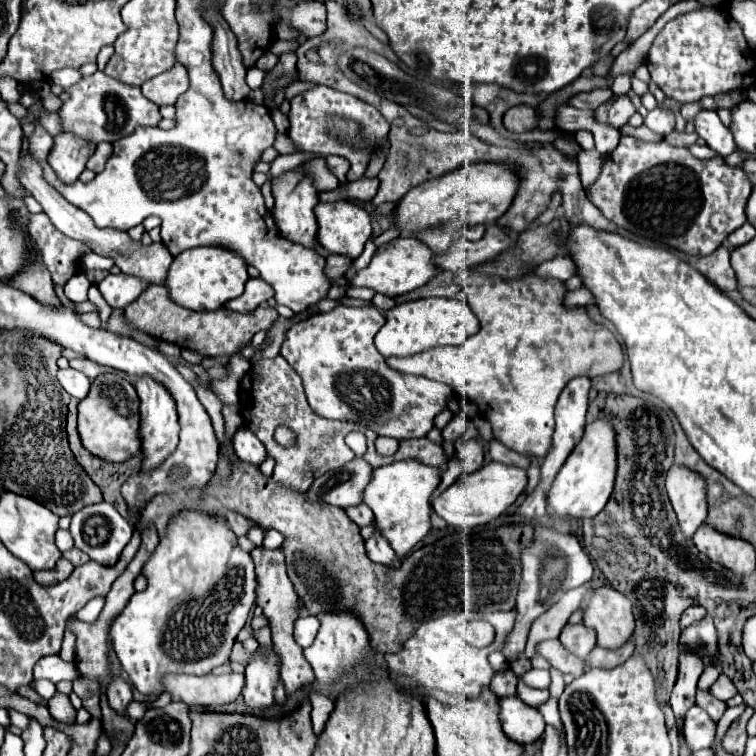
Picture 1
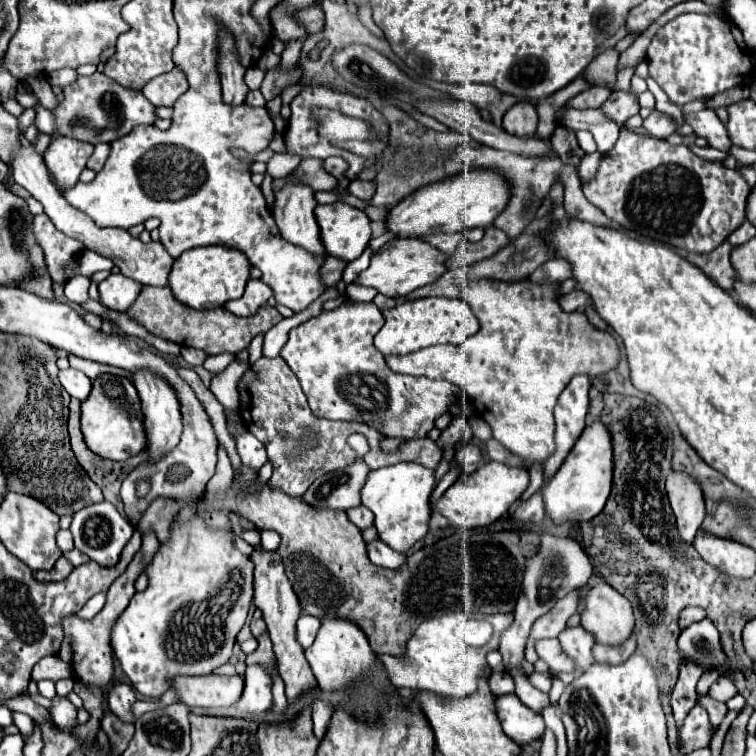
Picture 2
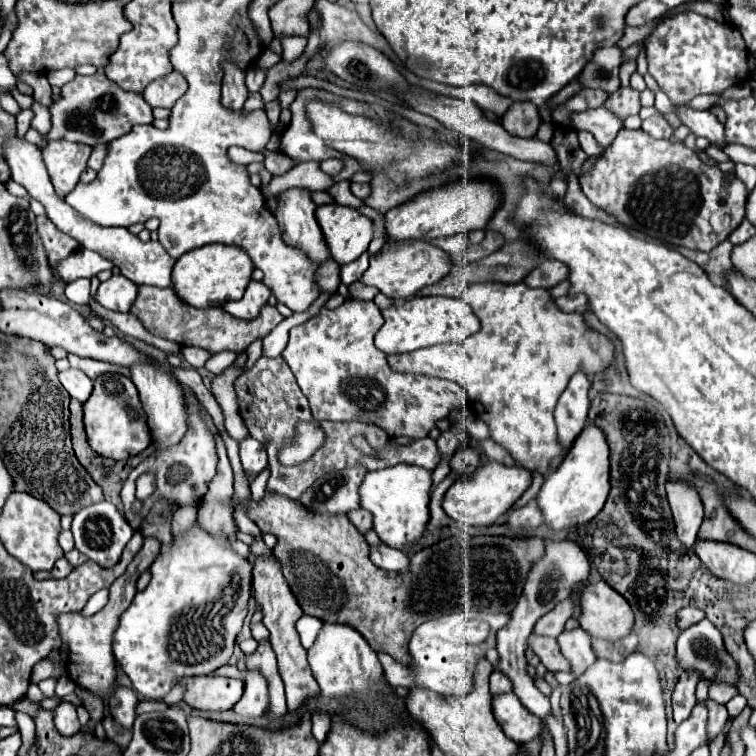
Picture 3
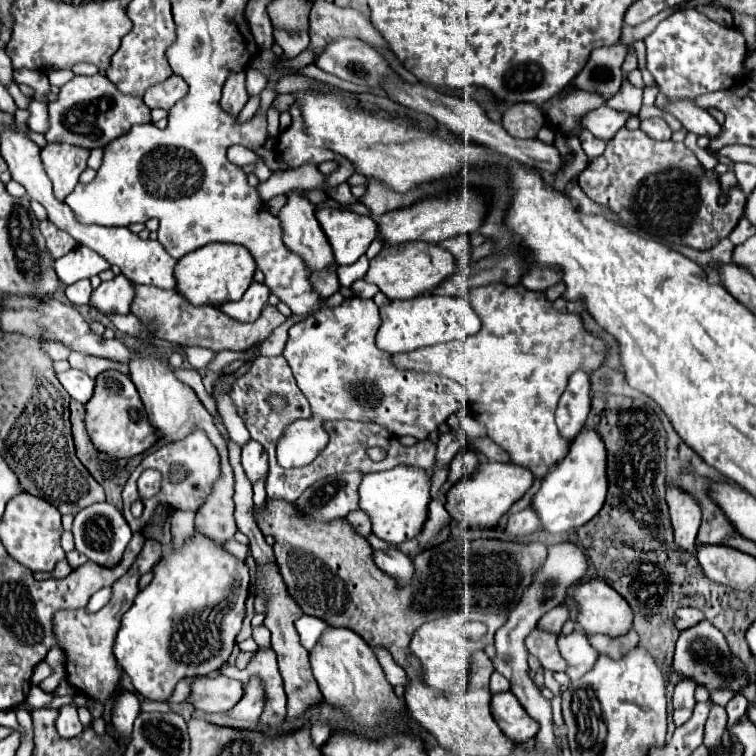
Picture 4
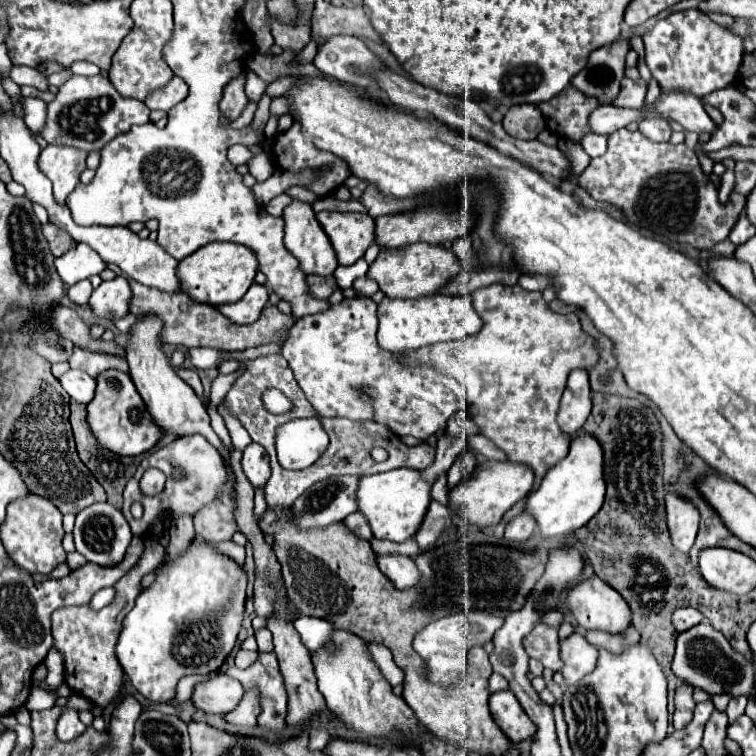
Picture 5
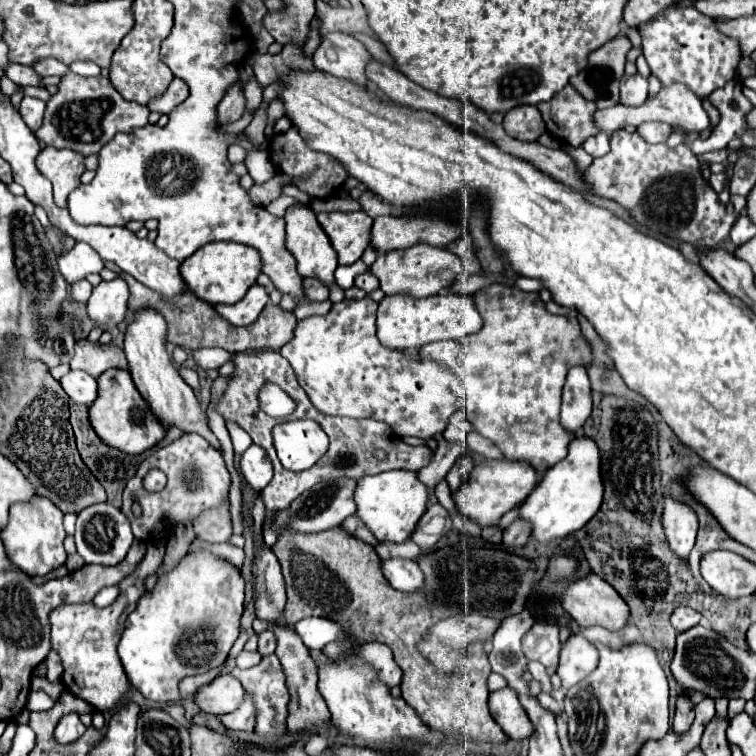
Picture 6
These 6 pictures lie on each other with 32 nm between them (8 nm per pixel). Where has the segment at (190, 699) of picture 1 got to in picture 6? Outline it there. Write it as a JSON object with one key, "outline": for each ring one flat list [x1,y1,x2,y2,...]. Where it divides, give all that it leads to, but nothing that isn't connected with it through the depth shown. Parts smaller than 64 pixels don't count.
{"outline":[[220,674,212,682,200,686,194,698,196,706,208,714,234,712,242,704,242,700,244,700,244,688,230,674]]}

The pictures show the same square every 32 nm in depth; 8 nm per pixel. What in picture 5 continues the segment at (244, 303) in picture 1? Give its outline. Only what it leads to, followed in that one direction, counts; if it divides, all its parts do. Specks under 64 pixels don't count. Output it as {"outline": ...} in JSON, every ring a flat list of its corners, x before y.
{"outline":[[254,282,242,300,232,304,222,304,218,310,236,324,252,324,258,320,266,304,268,304,268,288]]}

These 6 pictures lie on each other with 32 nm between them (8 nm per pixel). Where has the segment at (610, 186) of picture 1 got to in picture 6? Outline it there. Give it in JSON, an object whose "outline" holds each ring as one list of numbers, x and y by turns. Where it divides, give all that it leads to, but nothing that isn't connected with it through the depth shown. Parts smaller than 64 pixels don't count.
{"outline":[[616,130,610,136,610,152,594,158,584,170,582,180,594,196,614,200,626,208,642,228,696,248,714,248,726,240,746,206,744,196,732,196,730,208,718,200,714,188,702,176,696,154,686,144,678,144,676,148,650,144,638,132,628,134,626,130]]}

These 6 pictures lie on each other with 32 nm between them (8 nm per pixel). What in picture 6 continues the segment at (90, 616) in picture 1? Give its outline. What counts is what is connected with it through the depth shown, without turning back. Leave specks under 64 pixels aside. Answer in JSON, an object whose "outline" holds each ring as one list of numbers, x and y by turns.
{"outline":[[108,586,108,588,102,588,96,596,94,596,94,600,92,600,92,604,96,606,96,608,104,608,104,606,108,606,108,604,112,604,114,600,116,600,116,596,118,596,118,588,116,586]]}

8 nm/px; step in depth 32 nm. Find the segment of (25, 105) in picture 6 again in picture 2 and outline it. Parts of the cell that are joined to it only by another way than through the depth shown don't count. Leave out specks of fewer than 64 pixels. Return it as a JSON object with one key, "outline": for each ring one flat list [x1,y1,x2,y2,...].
{"outline":[[36,106,36,128,46,132,46,134,54,134,56,130,56,120,54,120,54,114,42,106]]}

